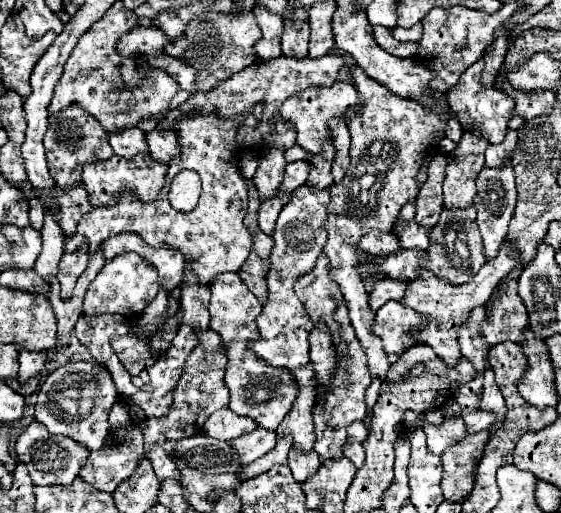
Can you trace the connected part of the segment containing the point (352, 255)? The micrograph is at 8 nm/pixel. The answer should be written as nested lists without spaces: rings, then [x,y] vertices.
[[[351,66],[349,74],[353,86],[359,92],[357,108],[353,108],[353,116],[347,120],[351,132],[351,164],[341,184],[329,186],[331,200],[325,220],[327,244],[323,252],[331,260],[329,276],[339,284],[343,292],[343,298],[349,306],[351,324],[369,360],[369,372],[373,378],[365,396],[369,408],[365,422],[369,426],[371,410],[377,402],[391,360],[383,352],[381,340],[371,334],[375,312],[369,308],[369,298],[359,276],[357,242],[369,230],[389,232],[399,216],[401,206],[415,200],[419,188],[427,180],[427,164],[439,152],[439,142],[445,138],[445,120],[449,120],[449,116],[445,116],[445,112],[433,112],[429,108],[423,108],[415,100],[407,100],[389,92],[379,82],[365,76],[365,72],[357,66]]]

